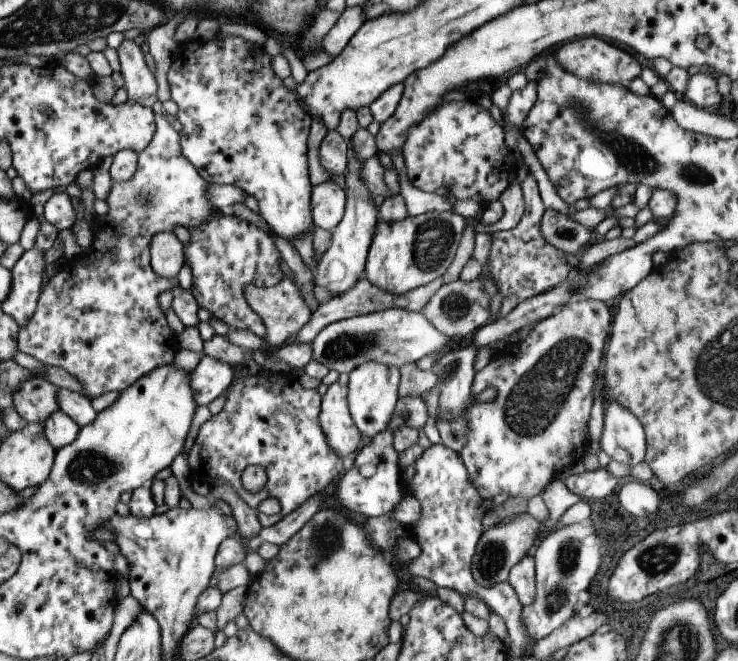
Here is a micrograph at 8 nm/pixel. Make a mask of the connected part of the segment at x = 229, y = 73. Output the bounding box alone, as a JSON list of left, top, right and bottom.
[166,33,312,240]

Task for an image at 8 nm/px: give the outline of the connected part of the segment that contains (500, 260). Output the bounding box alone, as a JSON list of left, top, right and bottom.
[486,173,571,303]

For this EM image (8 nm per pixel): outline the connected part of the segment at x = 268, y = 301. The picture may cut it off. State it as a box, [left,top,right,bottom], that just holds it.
[243,275,311,350]

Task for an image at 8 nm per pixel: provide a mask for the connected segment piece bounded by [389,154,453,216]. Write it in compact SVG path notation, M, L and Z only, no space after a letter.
M389 155L393 163L394 170L398 174L400 185L399 194L406 204L406 211L409 215L415 216L427 211L451 211L452 202L433 193L426 193L415 188L409 181L405 172L404 162L401 155Z

